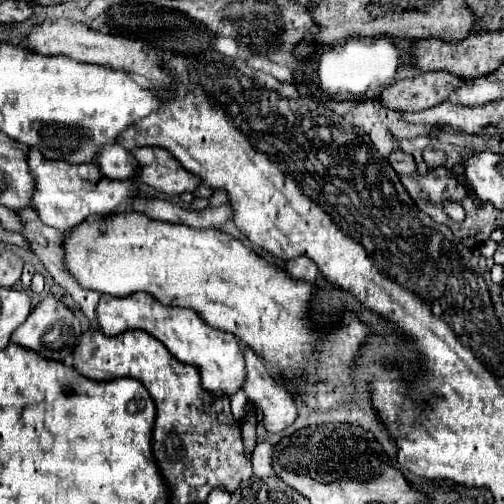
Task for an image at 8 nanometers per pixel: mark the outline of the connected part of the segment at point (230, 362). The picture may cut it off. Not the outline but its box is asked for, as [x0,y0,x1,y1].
[98,292,246,396]

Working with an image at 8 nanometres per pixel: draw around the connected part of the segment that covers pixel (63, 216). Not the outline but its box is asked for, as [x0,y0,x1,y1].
[28,150,140,232]

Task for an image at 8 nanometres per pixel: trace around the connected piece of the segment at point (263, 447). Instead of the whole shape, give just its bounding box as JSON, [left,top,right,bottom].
[252,442,272,478]

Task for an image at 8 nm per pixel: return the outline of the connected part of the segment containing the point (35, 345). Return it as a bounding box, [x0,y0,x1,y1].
[12,296,82,362]

